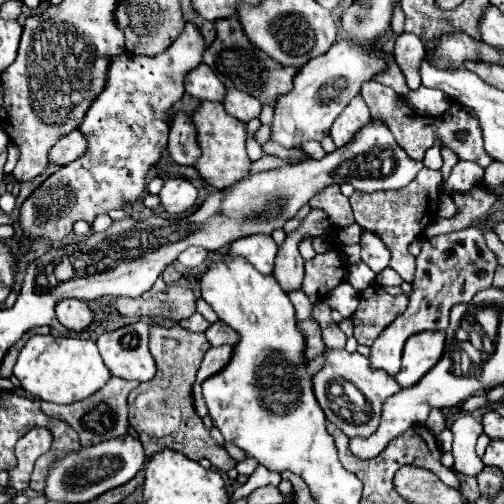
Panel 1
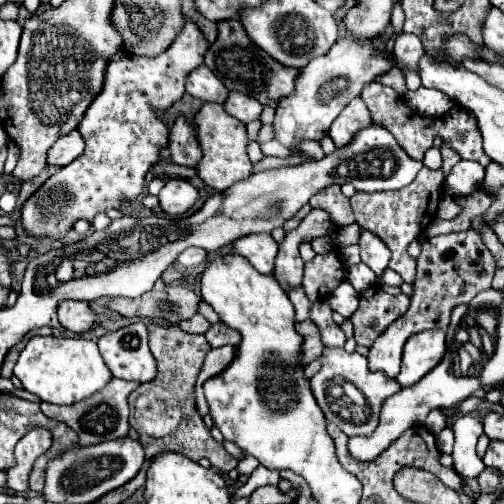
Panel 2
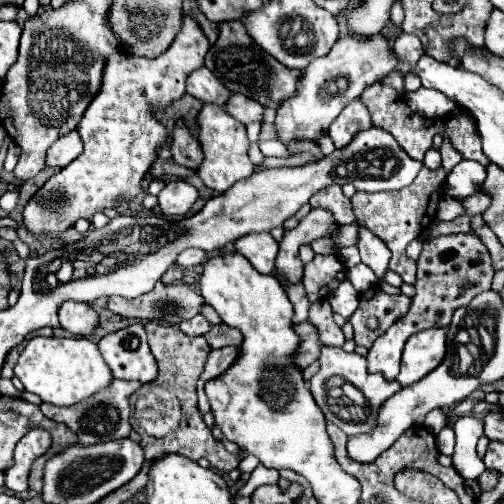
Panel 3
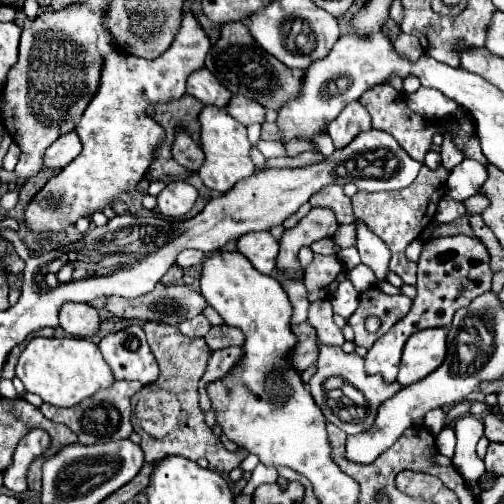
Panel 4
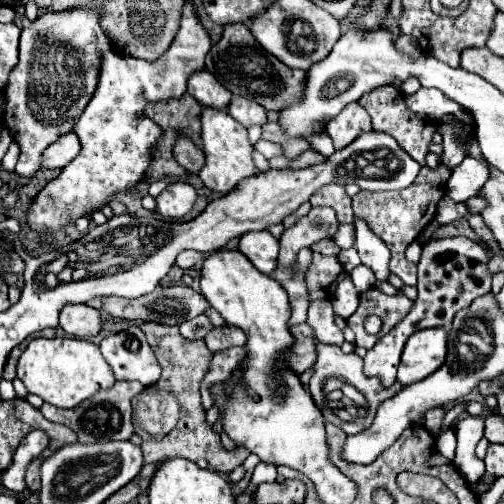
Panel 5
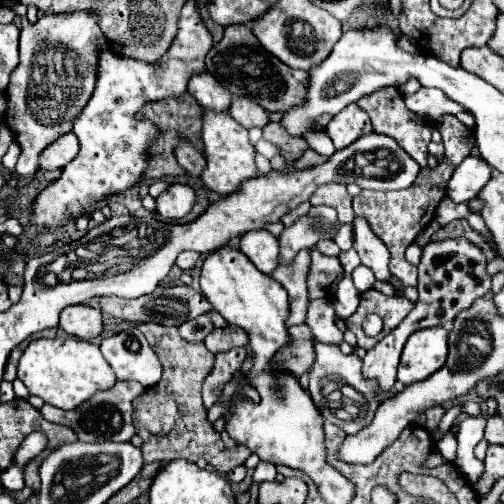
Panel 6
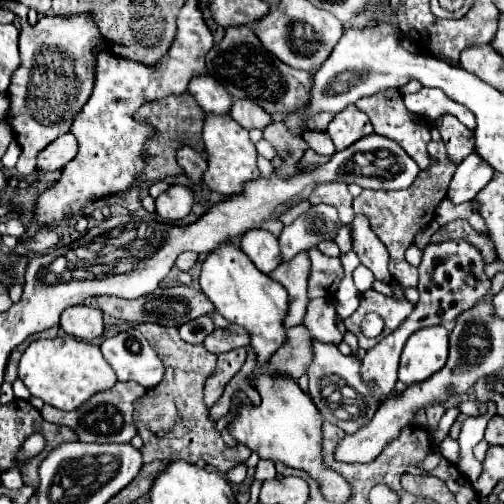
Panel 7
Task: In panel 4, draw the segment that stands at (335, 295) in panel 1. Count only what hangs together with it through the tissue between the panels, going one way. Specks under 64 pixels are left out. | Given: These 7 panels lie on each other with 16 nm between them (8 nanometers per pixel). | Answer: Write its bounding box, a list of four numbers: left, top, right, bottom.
[332,277,358,320]

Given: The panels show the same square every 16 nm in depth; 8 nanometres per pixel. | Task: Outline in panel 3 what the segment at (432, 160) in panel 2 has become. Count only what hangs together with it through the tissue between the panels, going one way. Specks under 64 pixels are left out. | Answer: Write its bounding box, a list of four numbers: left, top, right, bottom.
[423,148,442,170]

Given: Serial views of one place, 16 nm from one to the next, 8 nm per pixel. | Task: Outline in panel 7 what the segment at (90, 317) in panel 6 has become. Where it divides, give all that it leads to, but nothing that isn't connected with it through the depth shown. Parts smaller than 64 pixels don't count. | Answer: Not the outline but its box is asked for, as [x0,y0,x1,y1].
[60,306,104,340]

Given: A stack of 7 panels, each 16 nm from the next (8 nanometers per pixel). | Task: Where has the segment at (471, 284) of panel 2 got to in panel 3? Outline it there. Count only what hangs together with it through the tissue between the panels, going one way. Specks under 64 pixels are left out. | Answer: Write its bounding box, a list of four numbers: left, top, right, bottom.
[366,232,494,382]

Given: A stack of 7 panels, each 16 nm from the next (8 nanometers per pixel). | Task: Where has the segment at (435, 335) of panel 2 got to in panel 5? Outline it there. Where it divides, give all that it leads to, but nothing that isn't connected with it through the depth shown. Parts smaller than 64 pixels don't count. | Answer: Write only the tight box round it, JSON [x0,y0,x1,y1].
[398,328,448,386]

